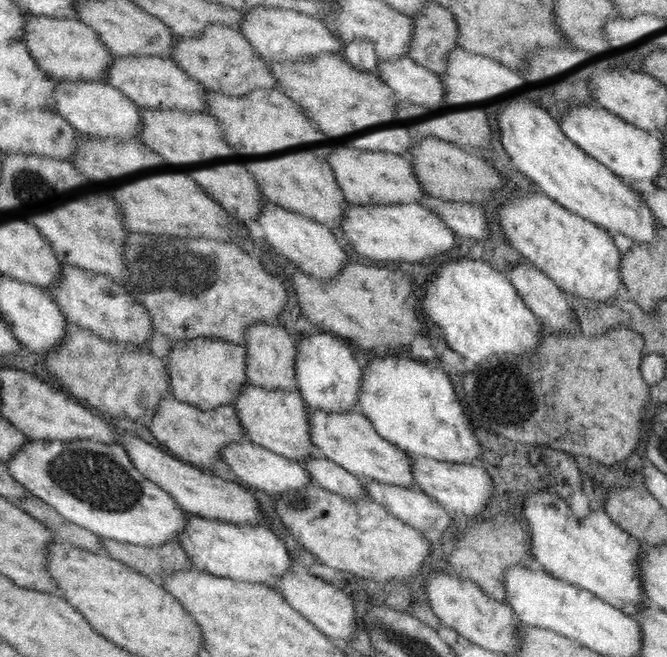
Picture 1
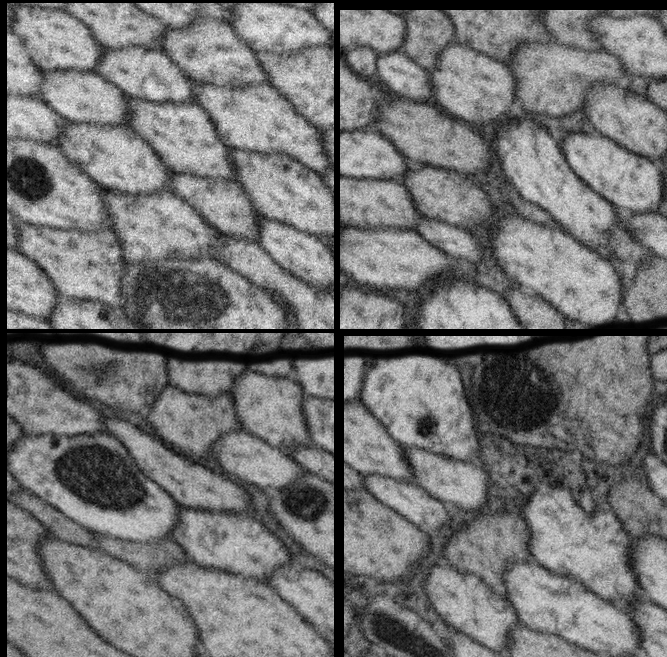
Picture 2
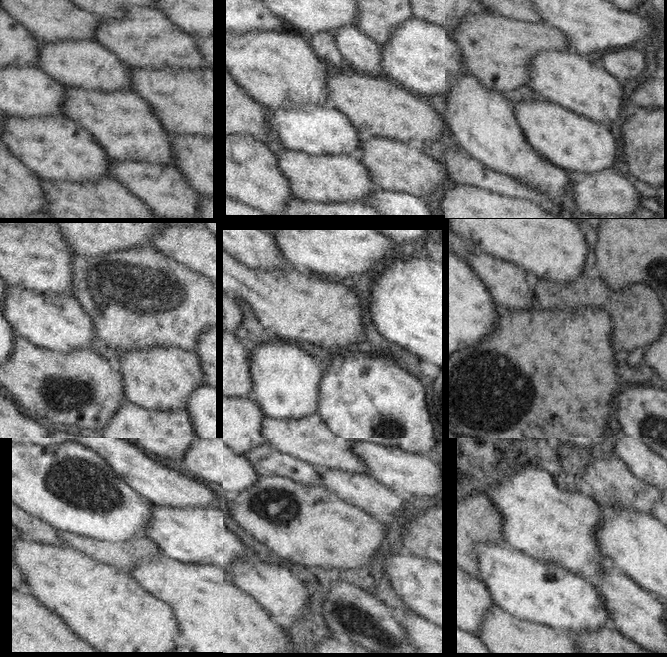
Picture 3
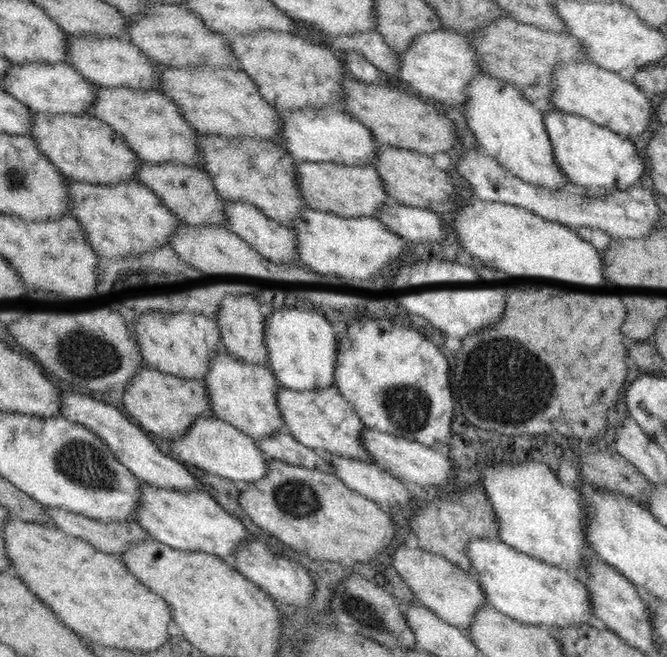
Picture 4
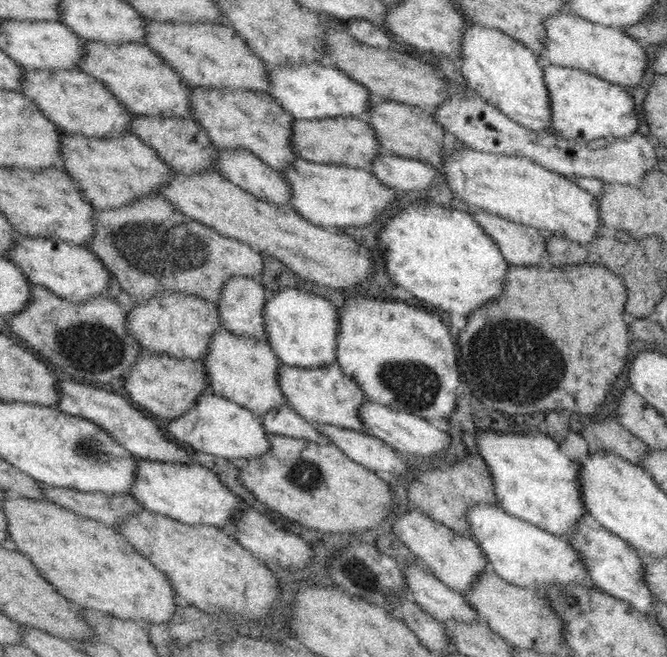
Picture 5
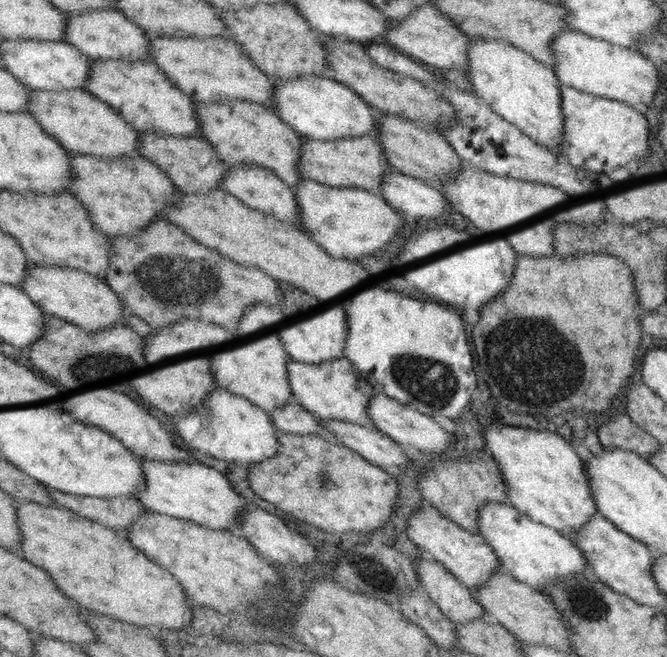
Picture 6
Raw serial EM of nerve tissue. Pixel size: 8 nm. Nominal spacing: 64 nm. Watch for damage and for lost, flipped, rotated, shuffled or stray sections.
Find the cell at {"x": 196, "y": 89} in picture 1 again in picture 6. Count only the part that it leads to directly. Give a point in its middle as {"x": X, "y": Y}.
{"x": 100, "y": 34}

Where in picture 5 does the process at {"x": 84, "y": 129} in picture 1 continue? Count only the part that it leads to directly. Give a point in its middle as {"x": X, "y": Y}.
{"x": 38, "y": 44}

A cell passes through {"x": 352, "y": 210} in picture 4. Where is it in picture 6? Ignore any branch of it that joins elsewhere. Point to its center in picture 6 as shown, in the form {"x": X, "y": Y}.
{"x": 358, "y": 162}

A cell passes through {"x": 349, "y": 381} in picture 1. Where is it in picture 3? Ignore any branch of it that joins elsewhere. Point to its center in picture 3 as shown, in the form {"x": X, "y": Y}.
{"x": 285, "y": 382}

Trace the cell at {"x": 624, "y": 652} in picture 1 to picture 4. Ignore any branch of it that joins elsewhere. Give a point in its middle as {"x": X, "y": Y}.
{"x": 535, "y": 594}

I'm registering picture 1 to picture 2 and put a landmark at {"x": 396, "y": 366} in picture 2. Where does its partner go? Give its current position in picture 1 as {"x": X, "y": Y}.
{"x": 384, "y": 367}

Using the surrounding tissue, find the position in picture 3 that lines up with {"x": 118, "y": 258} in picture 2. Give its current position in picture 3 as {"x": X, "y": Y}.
{"x": 78, "y": 255}

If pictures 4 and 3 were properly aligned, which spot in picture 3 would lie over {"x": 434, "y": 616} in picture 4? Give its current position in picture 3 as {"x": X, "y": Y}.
{"x": 416, "y": 613}

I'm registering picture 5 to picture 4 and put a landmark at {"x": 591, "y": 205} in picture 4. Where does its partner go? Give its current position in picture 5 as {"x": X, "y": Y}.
{"x": 596, "y": 158}

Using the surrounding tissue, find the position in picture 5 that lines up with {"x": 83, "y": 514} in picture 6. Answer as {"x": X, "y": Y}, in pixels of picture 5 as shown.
{"x": 61, "y": 503}

